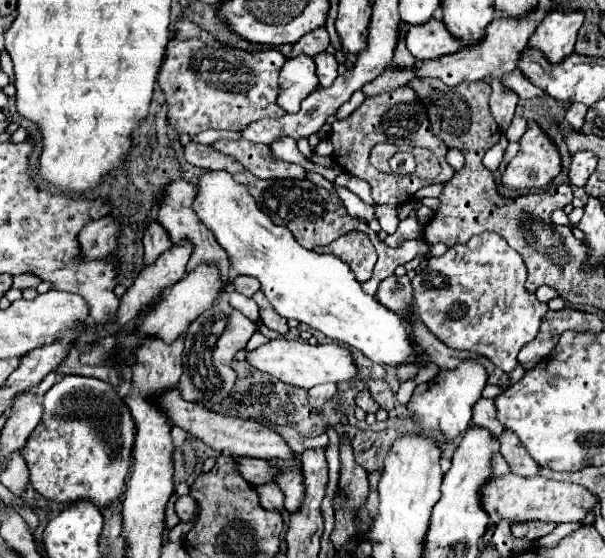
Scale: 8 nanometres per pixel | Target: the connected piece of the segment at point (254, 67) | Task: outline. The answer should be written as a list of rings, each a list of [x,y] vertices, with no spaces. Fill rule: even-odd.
[[[178,20],[176,38],[166,48],[166,60],[160,72],[160,88],[166,94],[168,102],[168,122],[176,132],[198,134],[200,130],[242,130],[254,120],[260,118],[280,118],[286,112],[276,104],[278,96],[278,72],[284,64],[284,56],[276,50],[262,52],[244,52],[220,46],[208,32],[200,30],[188,20]]]

